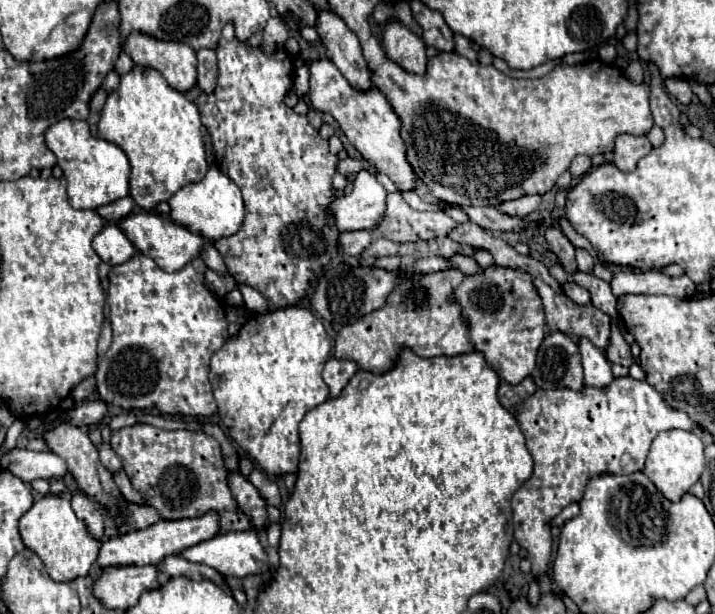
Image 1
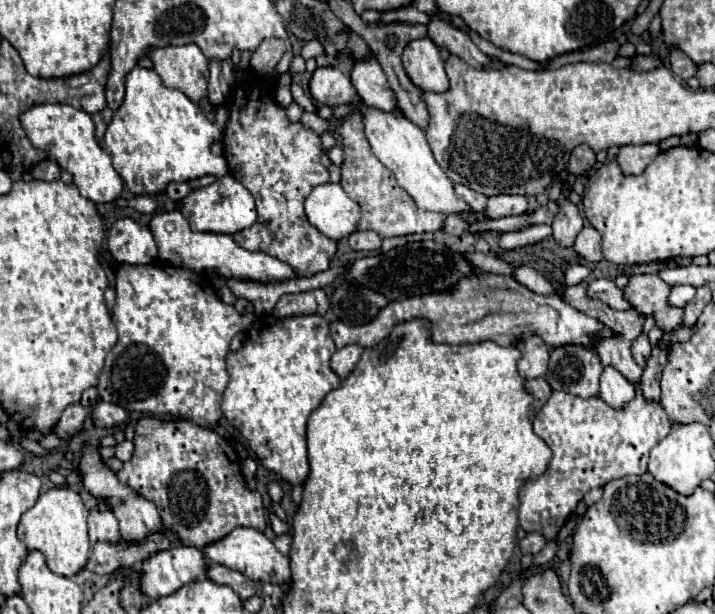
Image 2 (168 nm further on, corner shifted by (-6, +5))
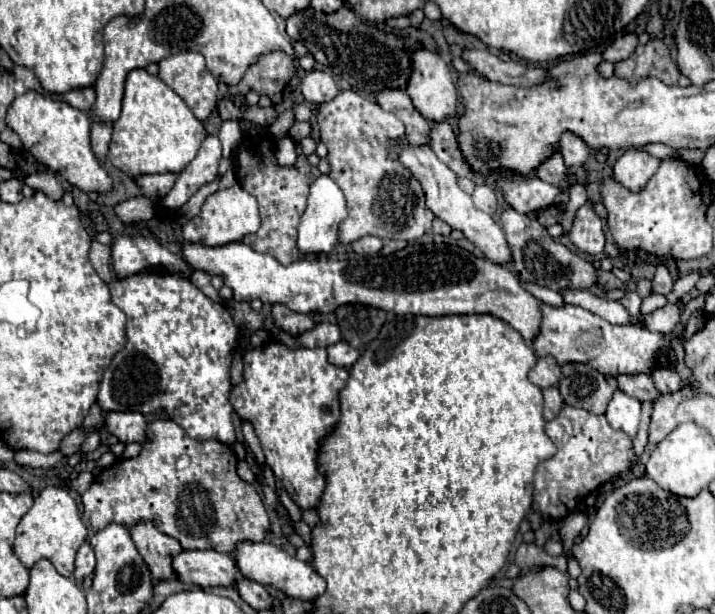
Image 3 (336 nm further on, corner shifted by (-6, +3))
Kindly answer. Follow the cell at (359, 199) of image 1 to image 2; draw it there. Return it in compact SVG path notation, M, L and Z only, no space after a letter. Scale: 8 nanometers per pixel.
M339 184L315 186L305 200L305 214L311 226L331 240L341 240L357 230L359 204L353 202Z

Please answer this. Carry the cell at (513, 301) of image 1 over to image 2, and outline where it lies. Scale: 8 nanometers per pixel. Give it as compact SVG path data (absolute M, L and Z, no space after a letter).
M529 336L527 340L519 342L517 348L523 354L519 360L519 374L525 380L545 376L549 364L549 348L543 344L543 340L539 340L539 336Z

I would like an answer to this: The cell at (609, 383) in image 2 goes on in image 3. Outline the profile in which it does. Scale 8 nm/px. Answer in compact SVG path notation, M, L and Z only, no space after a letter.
M621 390L613 392L605 416L615 430L623 430L623 432L635 436L637 428L639 428L639 414L641 414L639 400L623 394Z

